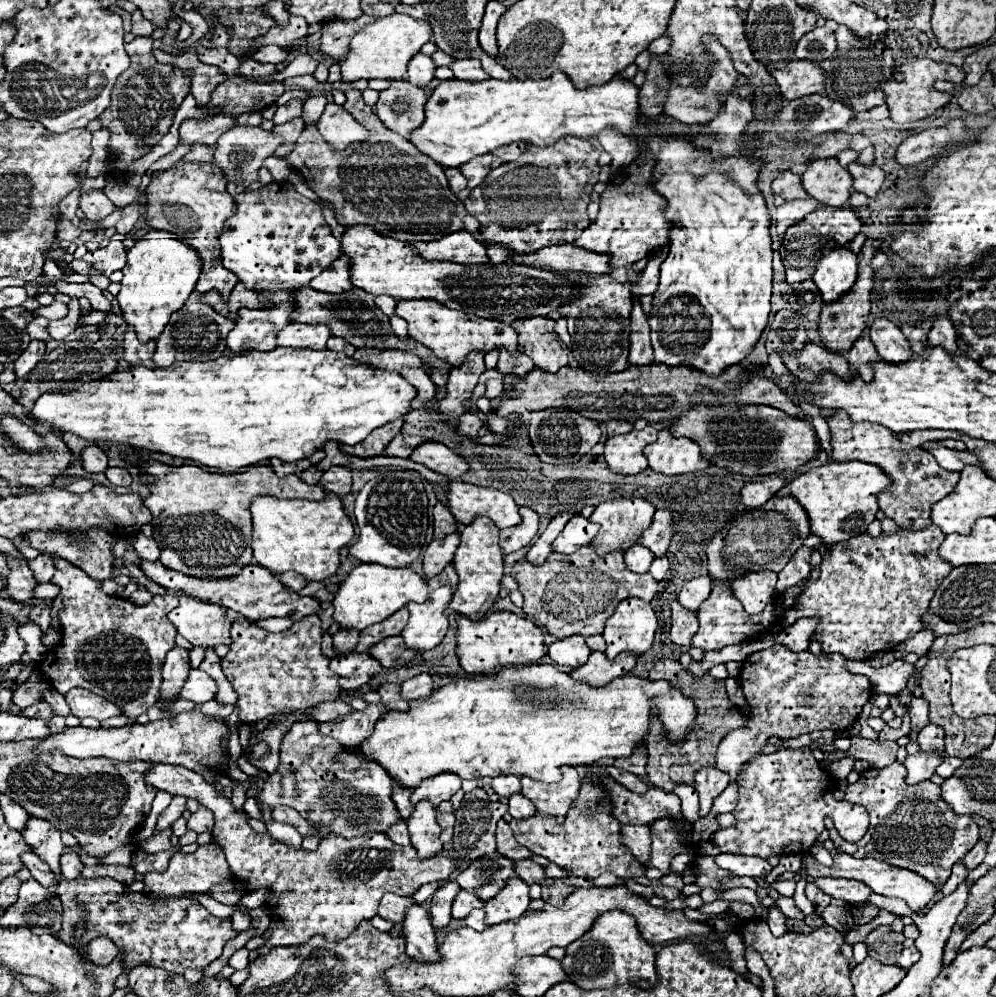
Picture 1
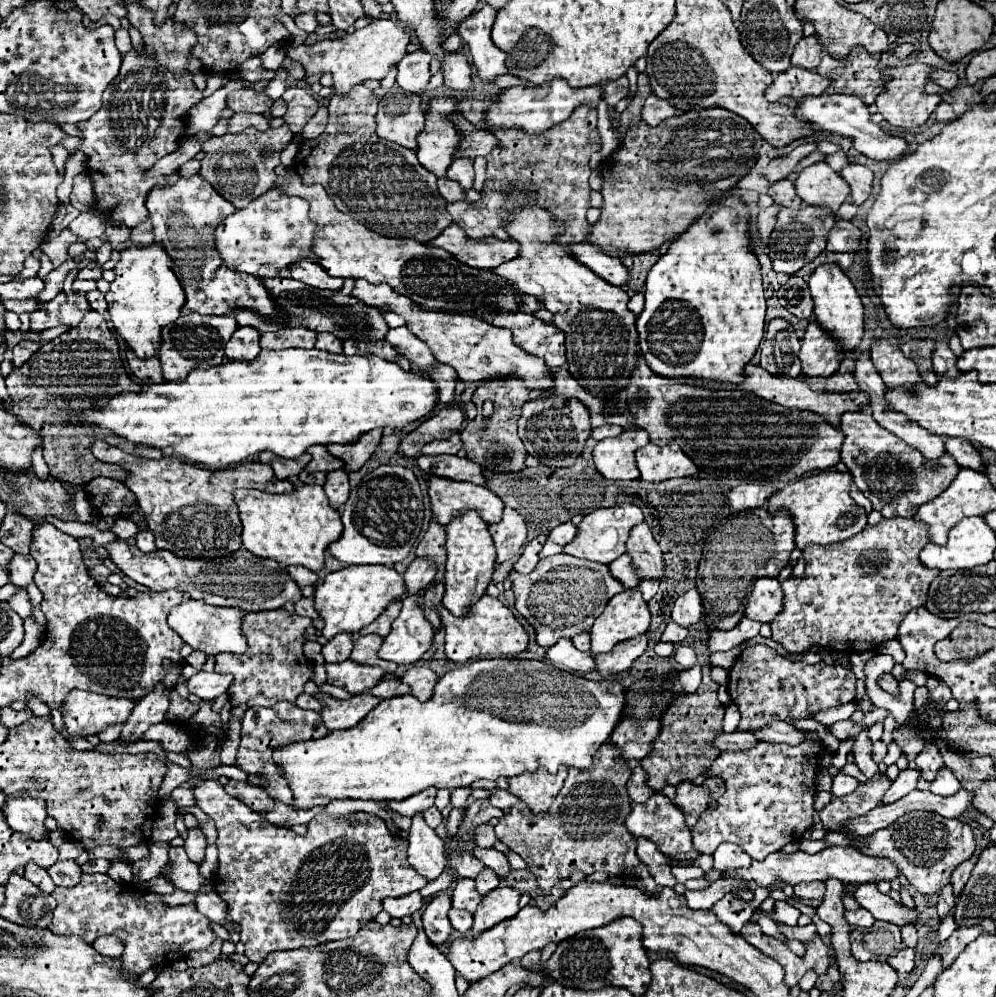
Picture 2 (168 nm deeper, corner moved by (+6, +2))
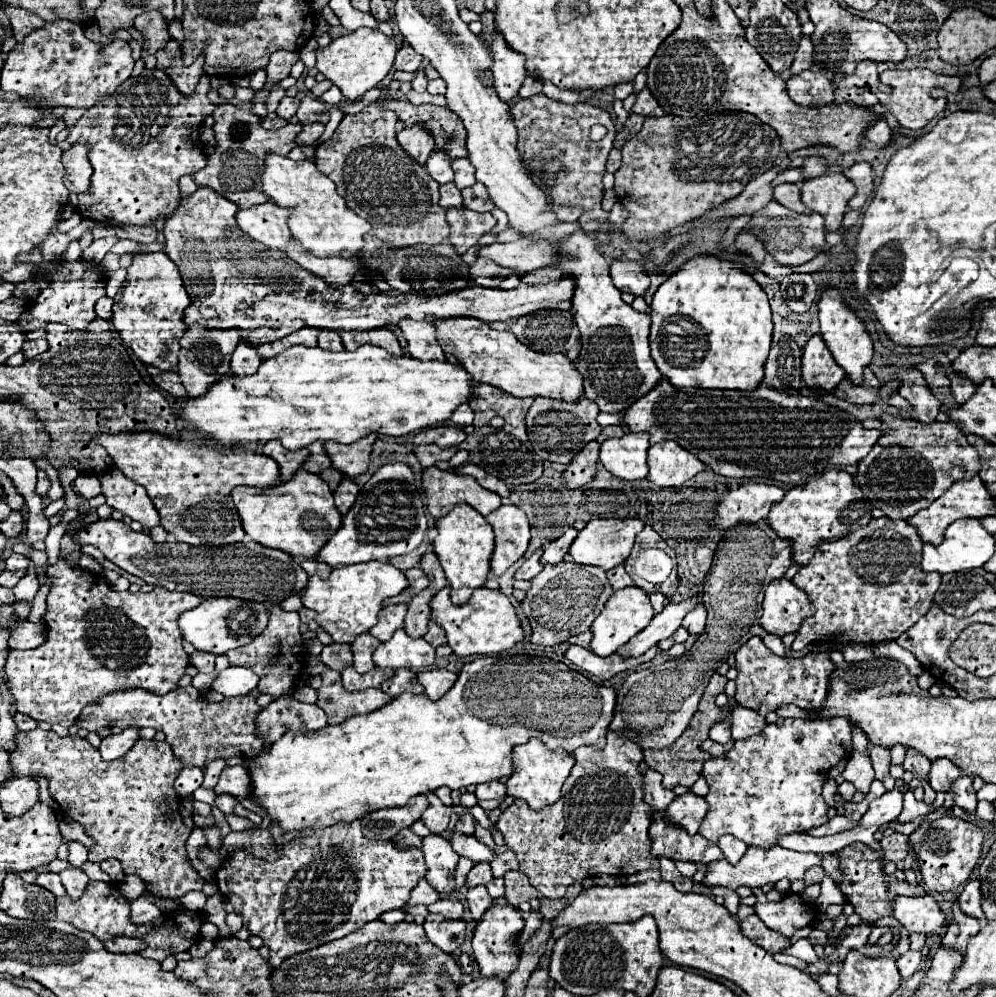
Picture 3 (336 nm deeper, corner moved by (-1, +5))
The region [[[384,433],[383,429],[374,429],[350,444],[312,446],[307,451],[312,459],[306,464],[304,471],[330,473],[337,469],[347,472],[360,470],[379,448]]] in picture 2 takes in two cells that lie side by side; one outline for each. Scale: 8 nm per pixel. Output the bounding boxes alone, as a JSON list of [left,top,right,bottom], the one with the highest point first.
[[328,429,385,472],[304,445,343,473]]

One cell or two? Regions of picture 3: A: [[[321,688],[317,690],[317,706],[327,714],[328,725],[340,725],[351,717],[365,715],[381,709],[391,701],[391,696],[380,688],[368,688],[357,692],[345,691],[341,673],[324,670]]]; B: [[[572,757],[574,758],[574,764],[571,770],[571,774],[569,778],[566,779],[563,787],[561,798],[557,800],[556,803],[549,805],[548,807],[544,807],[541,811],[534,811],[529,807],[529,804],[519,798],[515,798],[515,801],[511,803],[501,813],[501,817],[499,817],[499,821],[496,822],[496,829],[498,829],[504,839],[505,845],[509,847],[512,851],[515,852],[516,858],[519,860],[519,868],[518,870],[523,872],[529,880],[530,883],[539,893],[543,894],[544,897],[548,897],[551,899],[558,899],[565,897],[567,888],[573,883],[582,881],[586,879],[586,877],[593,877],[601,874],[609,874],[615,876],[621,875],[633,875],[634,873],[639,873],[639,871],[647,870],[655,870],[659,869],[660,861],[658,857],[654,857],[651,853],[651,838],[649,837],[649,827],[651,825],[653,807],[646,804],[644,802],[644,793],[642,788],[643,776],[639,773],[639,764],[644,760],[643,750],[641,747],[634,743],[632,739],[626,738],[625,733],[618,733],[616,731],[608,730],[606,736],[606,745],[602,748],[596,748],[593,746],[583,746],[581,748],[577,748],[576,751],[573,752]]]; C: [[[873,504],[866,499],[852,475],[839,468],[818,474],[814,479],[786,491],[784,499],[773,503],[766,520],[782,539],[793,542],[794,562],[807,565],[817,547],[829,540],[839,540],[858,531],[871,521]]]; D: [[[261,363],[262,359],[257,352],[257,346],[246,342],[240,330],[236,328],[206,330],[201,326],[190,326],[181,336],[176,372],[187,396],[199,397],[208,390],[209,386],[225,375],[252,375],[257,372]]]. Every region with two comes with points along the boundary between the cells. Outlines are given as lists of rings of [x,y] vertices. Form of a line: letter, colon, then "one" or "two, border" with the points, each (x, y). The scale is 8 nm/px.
A: one
B: one
C: one
D: two, border (241, 337), (230, 359), (229, 367), (232, 373)

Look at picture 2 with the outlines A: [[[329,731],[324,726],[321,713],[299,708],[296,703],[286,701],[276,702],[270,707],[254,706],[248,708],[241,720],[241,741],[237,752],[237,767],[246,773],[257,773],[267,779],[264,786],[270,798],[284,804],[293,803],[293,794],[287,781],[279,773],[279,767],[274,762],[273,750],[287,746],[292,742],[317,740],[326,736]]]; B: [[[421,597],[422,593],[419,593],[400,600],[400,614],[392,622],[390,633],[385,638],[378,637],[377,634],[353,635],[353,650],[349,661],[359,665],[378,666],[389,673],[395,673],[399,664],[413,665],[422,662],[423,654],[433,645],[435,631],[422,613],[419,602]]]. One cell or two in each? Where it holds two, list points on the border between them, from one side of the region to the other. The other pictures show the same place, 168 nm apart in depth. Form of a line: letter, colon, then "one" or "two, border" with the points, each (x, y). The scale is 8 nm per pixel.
A: one
B: two, border (383, 638), (378, 647), (377, 655), (382, 660), (389, 660), (397, 665)

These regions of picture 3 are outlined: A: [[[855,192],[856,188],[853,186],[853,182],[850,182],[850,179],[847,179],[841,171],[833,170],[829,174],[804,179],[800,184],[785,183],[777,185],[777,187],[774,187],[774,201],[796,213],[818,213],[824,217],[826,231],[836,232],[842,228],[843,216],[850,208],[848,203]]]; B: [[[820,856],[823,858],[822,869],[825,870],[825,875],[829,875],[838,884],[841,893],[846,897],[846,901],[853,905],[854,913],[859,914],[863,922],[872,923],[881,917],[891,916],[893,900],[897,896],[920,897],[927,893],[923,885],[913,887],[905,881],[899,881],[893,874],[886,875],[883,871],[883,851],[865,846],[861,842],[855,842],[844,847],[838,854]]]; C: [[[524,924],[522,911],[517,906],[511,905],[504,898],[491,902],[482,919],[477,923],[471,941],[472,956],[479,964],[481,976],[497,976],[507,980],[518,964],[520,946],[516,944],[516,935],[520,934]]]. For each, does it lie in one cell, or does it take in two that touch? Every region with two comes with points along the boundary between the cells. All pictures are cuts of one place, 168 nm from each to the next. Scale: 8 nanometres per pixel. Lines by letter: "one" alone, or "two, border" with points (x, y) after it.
A: two, border (800, 184), (800, 198), (809, 212)
B: two, border (838, 854), (841, 881), (837, 883)
C: one

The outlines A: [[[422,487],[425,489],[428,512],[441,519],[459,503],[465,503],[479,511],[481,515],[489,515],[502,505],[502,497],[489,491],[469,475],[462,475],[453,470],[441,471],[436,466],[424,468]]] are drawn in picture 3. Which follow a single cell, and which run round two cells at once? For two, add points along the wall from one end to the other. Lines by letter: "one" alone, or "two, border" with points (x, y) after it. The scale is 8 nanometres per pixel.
A: one

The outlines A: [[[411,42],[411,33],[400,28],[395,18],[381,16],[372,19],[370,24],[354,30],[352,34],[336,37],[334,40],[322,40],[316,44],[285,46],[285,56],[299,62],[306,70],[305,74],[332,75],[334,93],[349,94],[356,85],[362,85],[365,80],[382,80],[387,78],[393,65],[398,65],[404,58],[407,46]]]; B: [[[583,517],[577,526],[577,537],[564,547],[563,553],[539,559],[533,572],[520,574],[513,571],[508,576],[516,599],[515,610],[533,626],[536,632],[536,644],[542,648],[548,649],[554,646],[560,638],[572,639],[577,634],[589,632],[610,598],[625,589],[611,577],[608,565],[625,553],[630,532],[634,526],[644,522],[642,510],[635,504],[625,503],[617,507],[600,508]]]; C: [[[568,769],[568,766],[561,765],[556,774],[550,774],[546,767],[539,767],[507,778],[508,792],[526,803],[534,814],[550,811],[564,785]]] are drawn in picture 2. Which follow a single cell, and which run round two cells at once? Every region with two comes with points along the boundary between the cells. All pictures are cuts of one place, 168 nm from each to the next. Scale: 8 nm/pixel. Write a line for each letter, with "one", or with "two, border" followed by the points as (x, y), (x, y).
A: one
B: two, border (563, 553), (585, 559), (607, 565)
C: one

